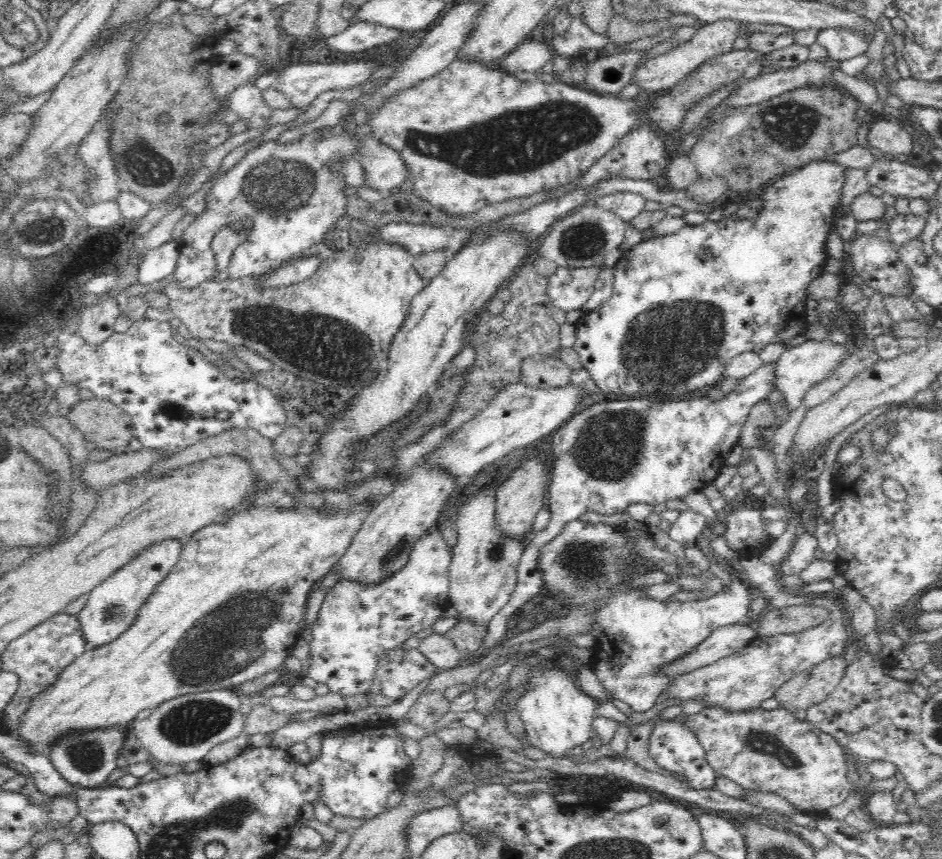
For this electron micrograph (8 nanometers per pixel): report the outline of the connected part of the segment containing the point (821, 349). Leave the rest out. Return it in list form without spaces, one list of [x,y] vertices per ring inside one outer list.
[[[828,338],[824,340],[806,340],[795,347],[788,347],[775,362],[775,389],[784,395],[787,409],[795,411],[809,392],[825,378],[831,376],[839,364],[852,352],[853,345],[834,344]]]

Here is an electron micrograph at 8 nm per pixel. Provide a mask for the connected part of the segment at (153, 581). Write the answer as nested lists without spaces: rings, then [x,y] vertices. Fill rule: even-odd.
[[[178,539],[155,542],[152,546],[143,548],[130,559],[130,562],[94,587],[90,592],[88,603],[77,615],[85,635],[85,649],[96,649],[114,642],[134,624],[138,612],[156,590],[155,586],[166,578],[171,568],[180,560],[182,547]]]

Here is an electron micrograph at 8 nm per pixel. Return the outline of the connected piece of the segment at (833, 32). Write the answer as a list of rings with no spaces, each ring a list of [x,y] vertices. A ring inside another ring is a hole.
[[[846,27],[826,28],[816,35],[818,35],[816,42],[824,46],[829,58],[834,60],[848,60],[854,56],[862,56],[870,46],[870,39],[862,31]]]

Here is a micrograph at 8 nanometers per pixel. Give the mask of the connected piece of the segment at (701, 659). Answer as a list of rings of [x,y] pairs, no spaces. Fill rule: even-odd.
[[[739,623],[714,630],[709,638],[700,642],[694,650],[690,650],[690,654],[684,654],[672,664],[666,664],[662,668],[662,675],[678,677],[696,668],[713,664],[746,648],[752,640],[757,638],[756,627],[750,623],[746,625]]]

